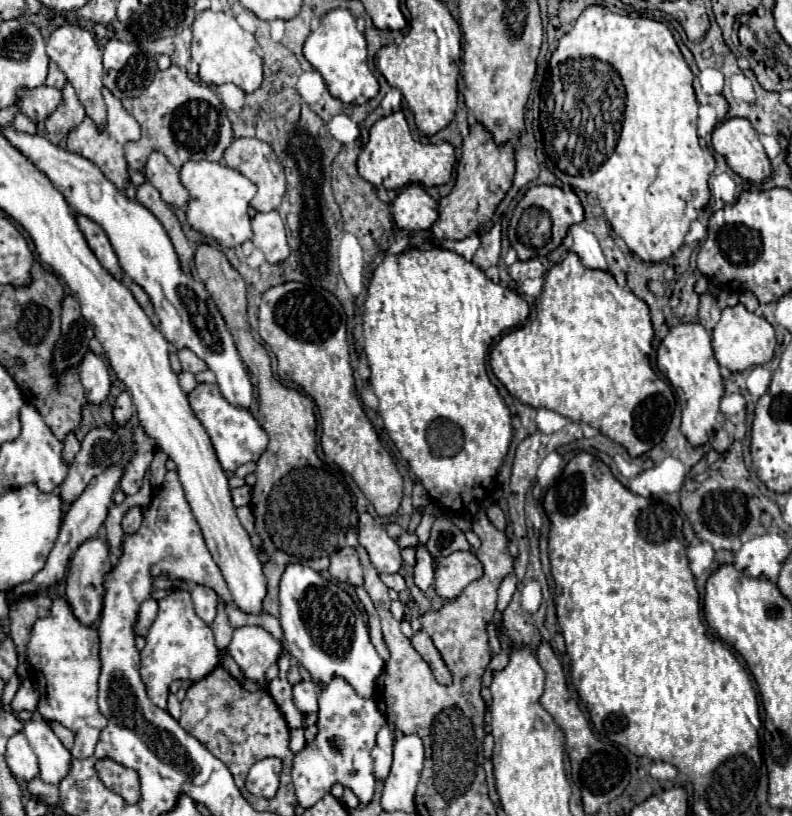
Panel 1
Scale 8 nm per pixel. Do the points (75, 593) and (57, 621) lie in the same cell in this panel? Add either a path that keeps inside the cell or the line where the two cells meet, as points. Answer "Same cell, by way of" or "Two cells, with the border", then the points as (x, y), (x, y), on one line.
Two cells, with the border (65, 597), (65, 599), (68, 601), (68, 604), (70, 605), (70, 608), (72, 609), (72, 614), (74, 614), (74, 616), (84, 626), (95, 627)

